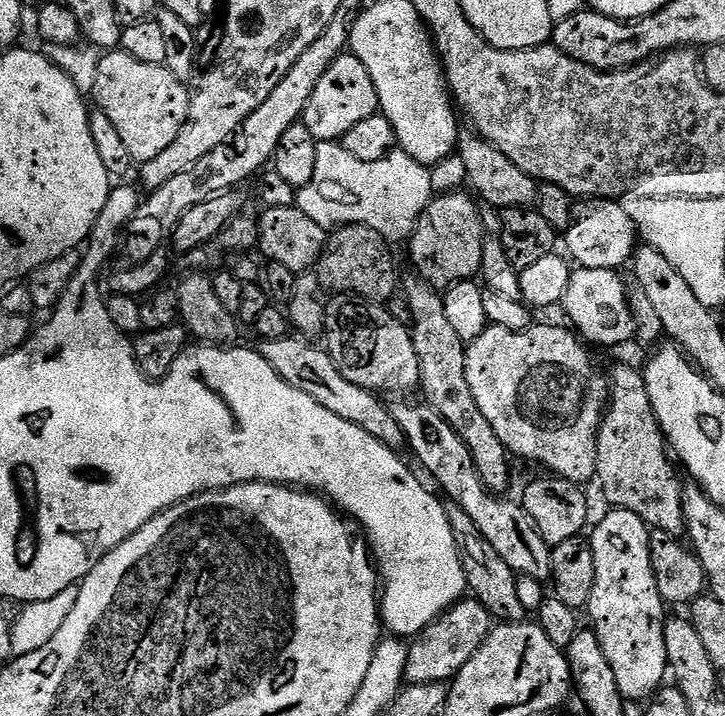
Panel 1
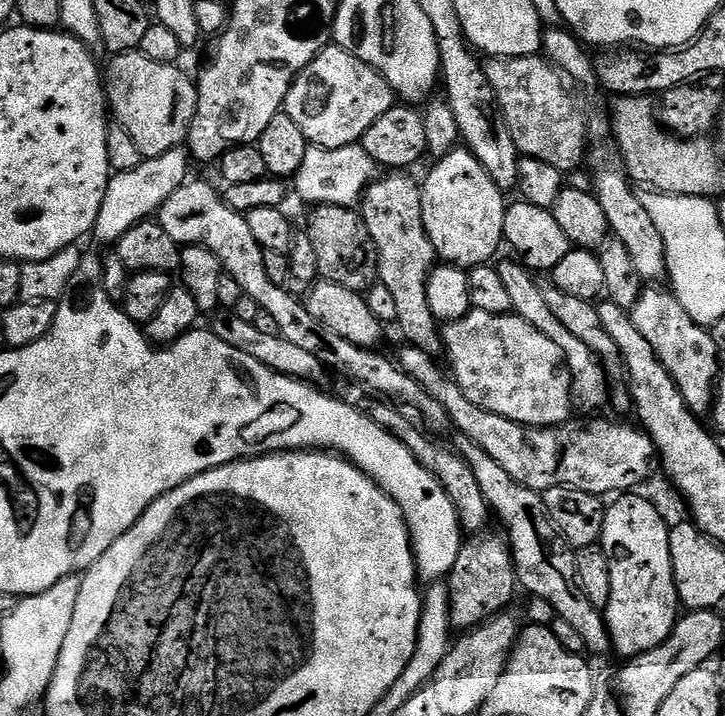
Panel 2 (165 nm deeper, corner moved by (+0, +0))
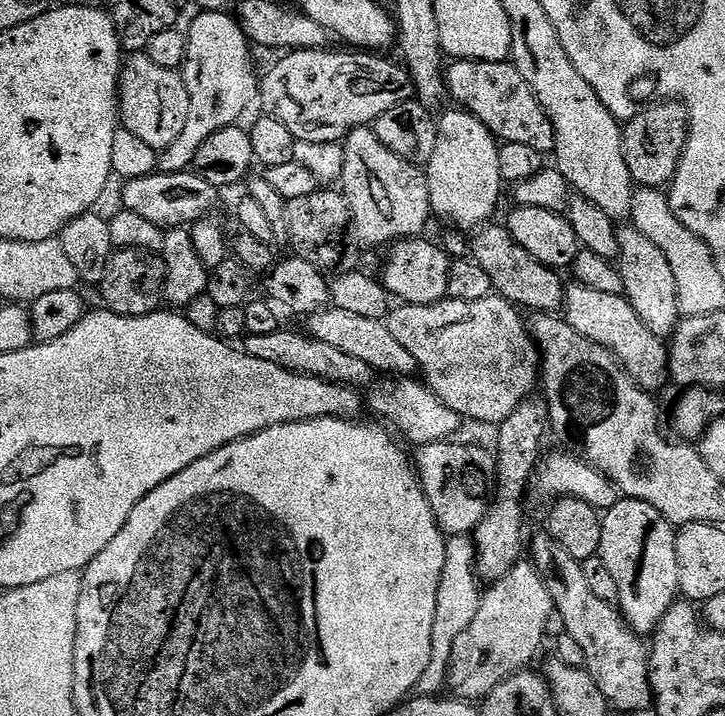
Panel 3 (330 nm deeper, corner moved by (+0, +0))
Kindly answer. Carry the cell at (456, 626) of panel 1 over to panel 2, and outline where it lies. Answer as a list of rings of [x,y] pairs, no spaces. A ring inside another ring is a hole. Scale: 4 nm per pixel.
[[[476,534],[465,539],[461,543],[458,558],[454,558],[454,566],[448,571],[446,583],[453,629],[479,628],[484,621],[501,615],[507,609],[504,607],[515,598],[516,592],[518,593],[516,567],[507,539],[500,534],[488,535]]]

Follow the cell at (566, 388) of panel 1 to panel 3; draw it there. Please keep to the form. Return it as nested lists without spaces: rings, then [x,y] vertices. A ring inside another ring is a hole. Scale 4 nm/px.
[[[495,294],[486,298],[478,298],[478,302],[458,302],[457,300],[449,300],[447,298],[440,300],[437,304],[406,304],[401,303],[399,306],[393,307],[388,313],[386,323],[390,334],[394,334],[394,339],[399,345],[404,346],[410,352],[410,358],[414,358],[419,375],[422,377],[423,383],[428,385],[428,389],[438,397],[442,402],[446,402],[446,406],[450,406],[450,410],[454,410],[461,418],[468,416],[472,420],[481,420],[484,424],[492,424],[498,426],[506,418],[510,418],[510,414],[514,414],[514,410],[518,407],[526,397],[533,395],[535,386],[538,384],[538,373],[541,371],[542,365],[538,355],[538,349],[530,335],[529,329],[520,321],[521,313],[517,311],[508,301],[503,300],[501,296]]]

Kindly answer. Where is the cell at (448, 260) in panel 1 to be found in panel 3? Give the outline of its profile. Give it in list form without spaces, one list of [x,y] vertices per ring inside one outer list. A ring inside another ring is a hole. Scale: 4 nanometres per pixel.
[[[463,110],[455,111],[445,111],[438,120],[438,146],[434,146],[434,158],[430,158],[426,166],[430,202],[433,213],[449,220],[452,223],[449,225],[460,230],[479,229],[491,221],[488,219],[495,214],[496,207],[500,204],[500,144],[492,131],[481,120],[474,118],[474,114]]]

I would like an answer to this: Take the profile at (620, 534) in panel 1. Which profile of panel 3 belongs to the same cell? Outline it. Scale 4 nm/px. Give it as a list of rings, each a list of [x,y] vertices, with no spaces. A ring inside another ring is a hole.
[[[627,498],[617,499],[611,508],[602,516],[602,546],[599,556],[606,567],[610,569],[610,575],[614,582],[618,582],[618,598],[620,599],[618,611],[624,617],[633,632],[641,638],[648,638],[655,633],[662,618],[670,610],[670,606],[676,603],[680,590],[678,582],[678,554],[676,553],[677,529],[654,506],[646,502],[638,502]]]

